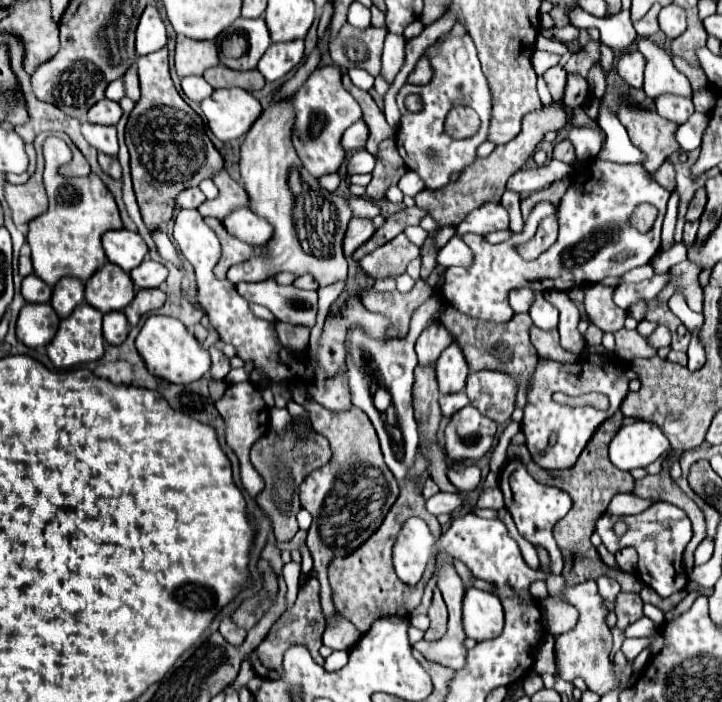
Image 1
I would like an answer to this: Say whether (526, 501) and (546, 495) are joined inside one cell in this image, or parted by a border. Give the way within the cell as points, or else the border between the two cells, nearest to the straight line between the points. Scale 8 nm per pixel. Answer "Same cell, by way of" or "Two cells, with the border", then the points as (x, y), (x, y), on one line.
Same cell, by way of (538, 502)

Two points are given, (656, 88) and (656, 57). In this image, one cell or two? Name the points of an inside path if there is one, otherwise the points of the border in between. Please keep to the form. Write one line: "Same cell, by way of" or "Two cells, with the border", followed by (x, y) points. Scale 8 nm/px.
Same cell, by way of (659, 73)

